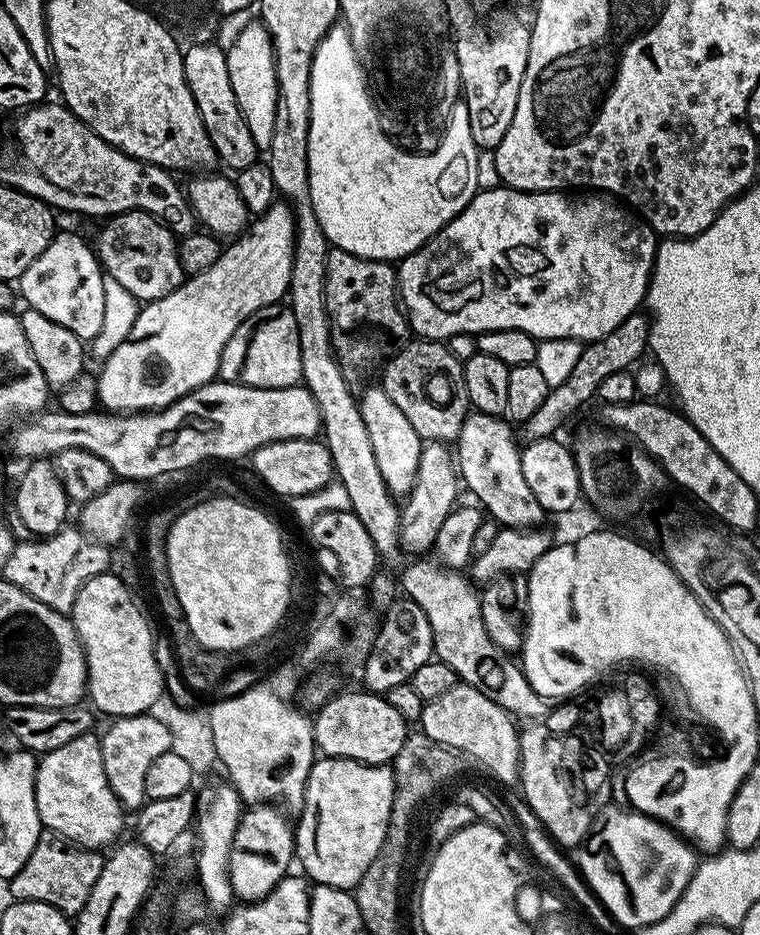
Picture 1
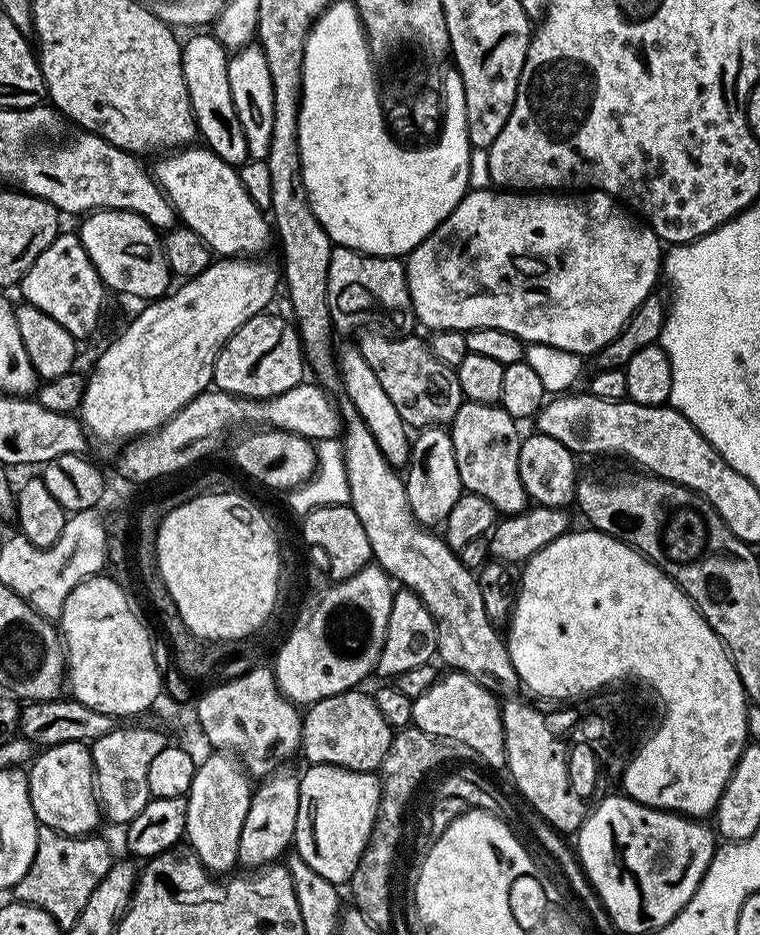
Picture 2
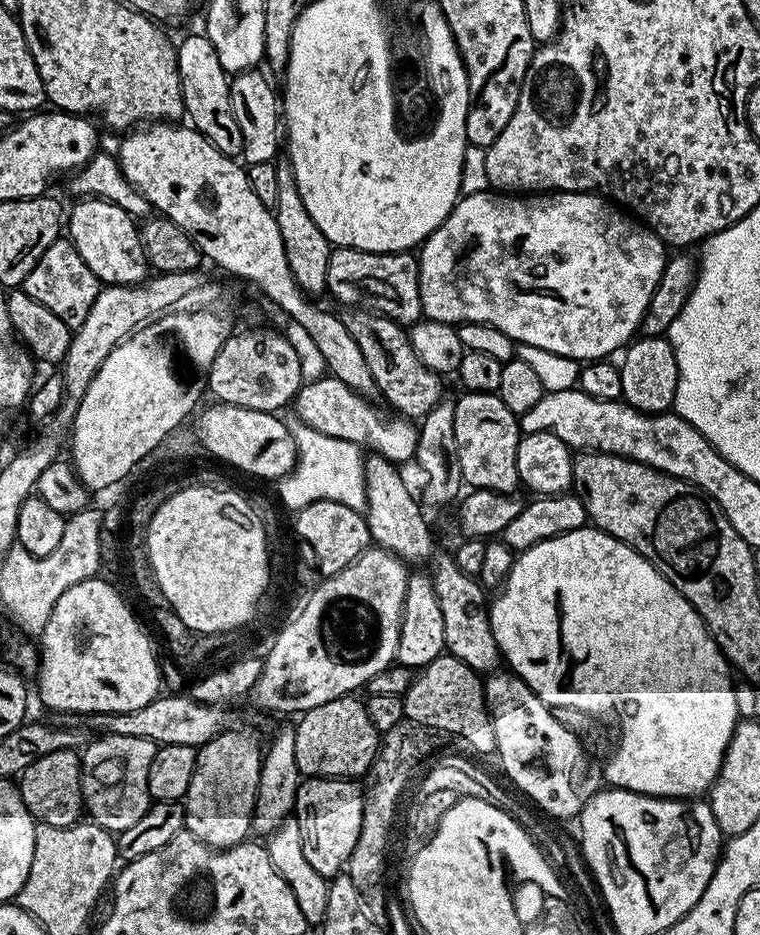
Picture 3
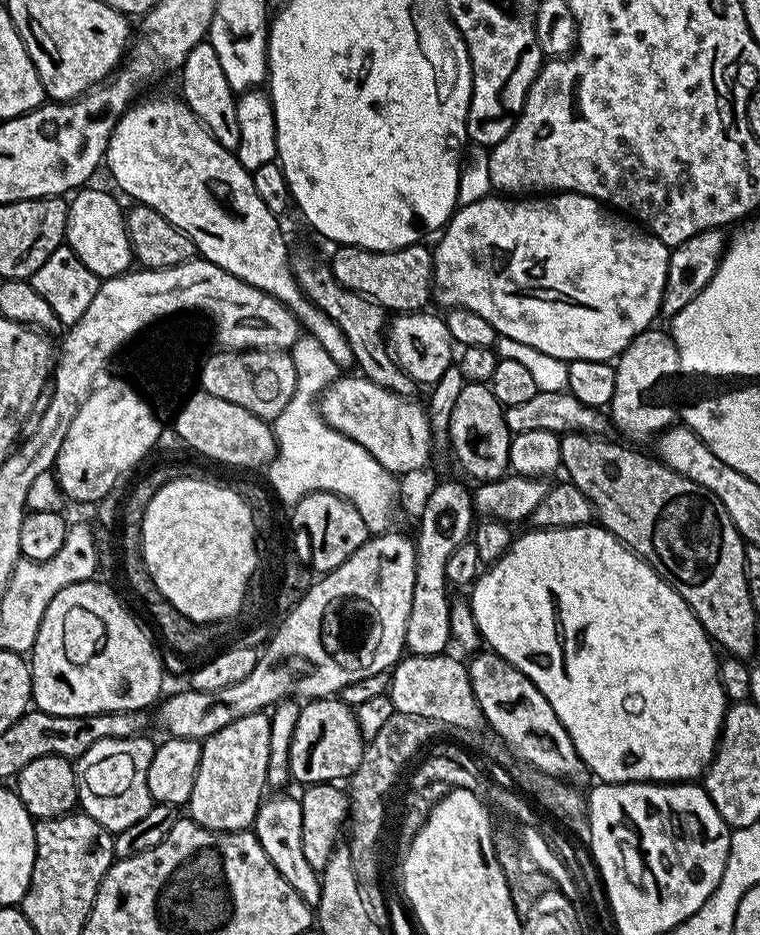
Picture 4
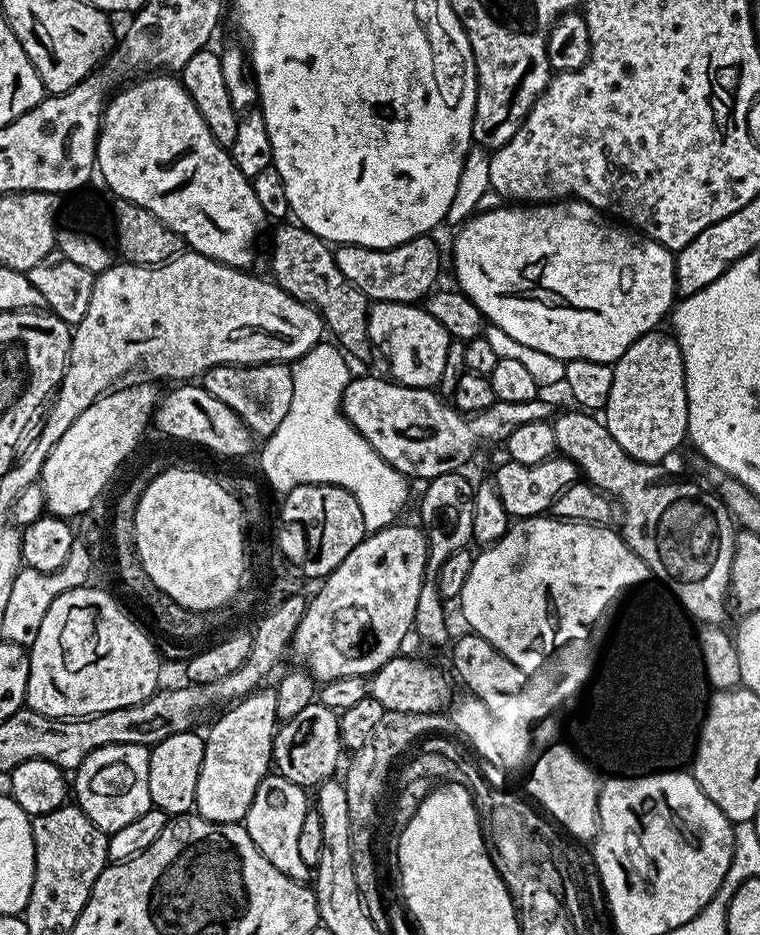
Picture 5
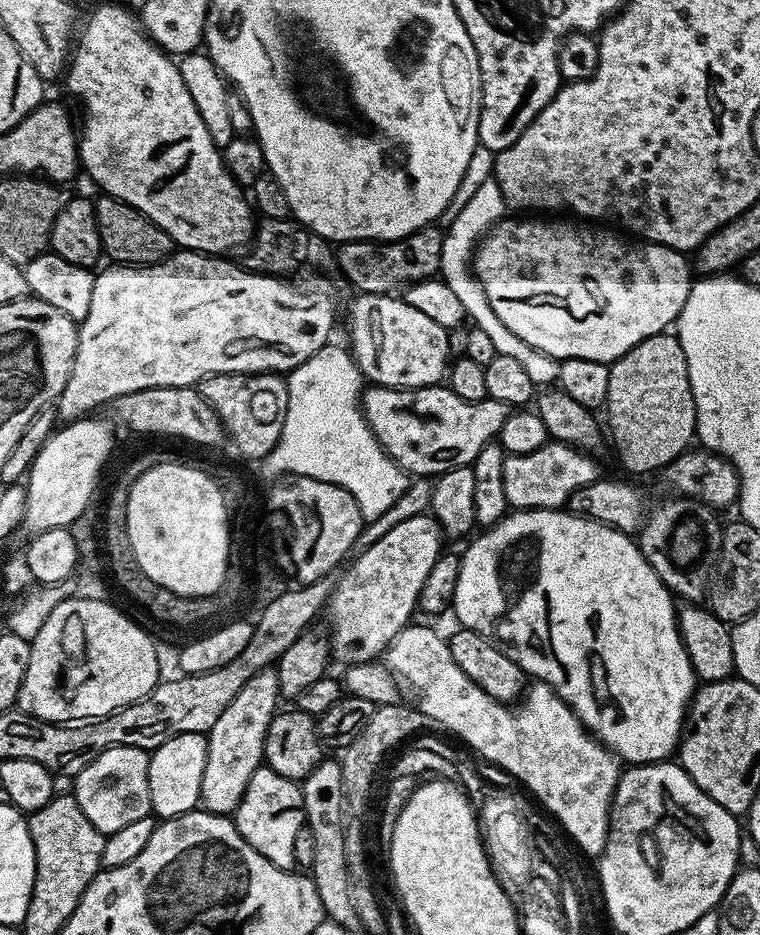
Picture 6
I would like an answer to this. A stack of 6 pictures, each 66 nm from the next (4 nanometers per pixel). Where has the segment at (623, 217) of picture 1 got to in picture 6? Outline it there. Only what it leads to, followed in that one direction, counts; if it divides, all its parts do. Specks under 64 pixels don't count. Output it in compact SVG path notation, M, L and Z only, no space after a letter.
M510 218L500 220L499 223L494 224L484 233L471 262L471 270L476 279L480 281L480 288L484 291L489 306L494 310L494 314L498 314L498 318L502 318L502 326L506 326L506 330L510 330L515 336L522 338L522 342L534 346L539 352L545 352L546 355L552 356L555 360L590 358L594 362L611 365L613 361L624 356L636 344L651 336L667 333L670 326L675 325L682 306L686 306L686 298L694 283L694 268L685 253L661 244L633 242L611 227L597 226L592 222L571 224L568 220L552 220L556 218L540 219L544 220L510 220Z

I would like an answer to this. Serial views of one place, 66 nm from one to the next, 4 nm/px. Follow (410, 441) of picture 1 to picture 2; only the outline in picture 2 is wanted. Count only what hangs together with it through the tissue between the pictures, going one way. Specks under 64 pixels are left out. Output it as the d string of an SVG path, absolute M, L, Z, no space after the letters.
M352 342L344 345L341 343L336 354L336 363L340 365L340 383L342 392L348 395L345 396L347 403L354 405L370 430L370 434L374 434L374 442L378 442L378 450L382 450L384 457L394 466L407 465L410 429L405 424L402 414L398 414L394 402L390 402L386 390L382 390L374 370L370 370L370 362L362 358L359 343Z

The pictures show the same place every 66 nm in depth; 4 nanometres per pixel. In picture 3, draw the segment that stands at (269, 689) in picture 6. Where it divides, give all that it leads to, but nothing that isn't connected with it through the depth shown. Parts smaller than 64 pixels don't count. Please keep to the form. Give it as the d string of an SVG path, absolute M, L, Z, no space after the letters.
M226 730L210 742L201 744L196 754L194 778L190 778L190 786L184 795L184 826L187 831L204 844L221 850L233 848L236 844L245 843L252 832L252 817L256 815L256 795L260 781L260 762L262 744L248 732L232 732Z

